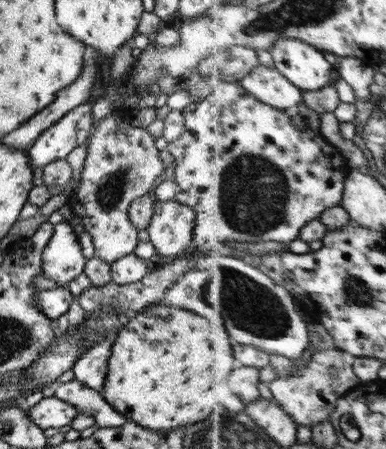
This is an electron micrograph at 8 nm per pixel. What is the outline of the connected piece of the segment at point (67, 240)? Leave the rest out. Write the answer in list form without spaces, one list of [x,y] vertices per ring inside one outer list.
[[[68,219],[54,225],[54,232],[42,253],[42,276],[66,287],[84,270],[87,259],[82,253],[78,235]]]

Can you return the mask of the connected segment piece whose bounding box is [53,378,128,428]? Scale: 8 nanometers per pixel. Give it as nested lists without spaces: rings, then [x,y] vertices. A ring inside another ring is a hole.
[[[75,378],[56,387],[53,396],[72,404],[78,410],[78,414],[85,413],[92,416],[98,427],[112,428],[128,421],[120,412],[107,404],[97,391],[84,386]]]

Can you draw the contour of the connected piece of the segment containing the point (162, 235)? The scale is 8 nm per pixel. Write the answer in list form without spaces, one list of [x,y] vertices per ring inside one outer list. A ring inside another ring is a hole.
[[[177,200],[157,201],[147,228],[150,242],[162,256],[183,256],[191,252],[195,212]]]

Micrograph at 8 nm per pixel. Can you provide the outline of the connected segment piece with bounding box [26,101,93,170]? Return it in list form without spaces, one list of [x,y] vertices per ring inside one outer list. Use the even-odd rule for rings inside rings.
[[[86,101],[40,133],[34,144],[26,151],[33,170],[44,168],[52,161],[66,159],[71,150],[87,141],[93,133],[92,109],[93,104]]]

